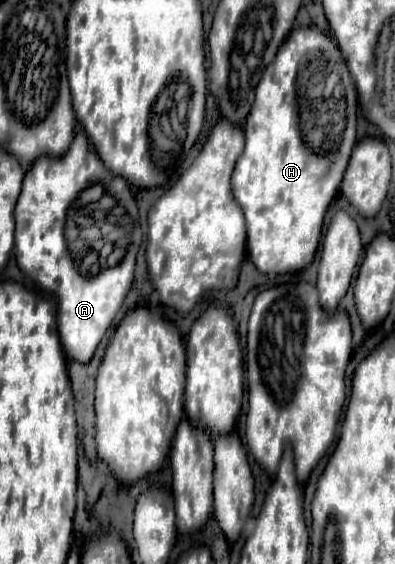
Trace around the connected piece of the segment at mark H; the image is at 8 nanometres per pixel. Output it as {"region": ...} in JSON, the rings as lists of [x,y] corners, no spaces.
{"region":[[[298,27],[286,37],[256,87],[254,107],[244,125],[246,147],[232,173],[232,193],[246,217],[248,255],[262,273],[298,271],[312,261],[326,209],[336,197],[348,165],[346,157],[318,155],[302,141],[294,83],[300,59],[310,51],[324,51],[330,53],[330,59],[338,59],[334,39],[316,27]]]}

